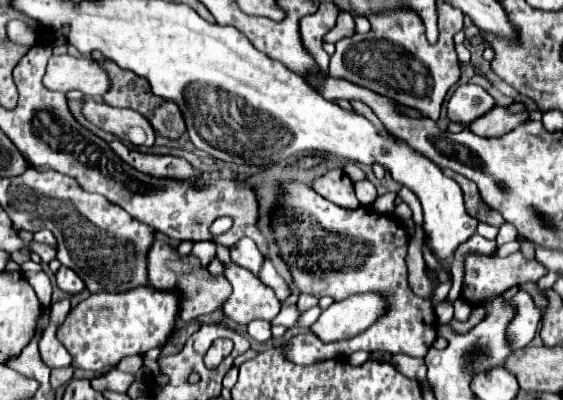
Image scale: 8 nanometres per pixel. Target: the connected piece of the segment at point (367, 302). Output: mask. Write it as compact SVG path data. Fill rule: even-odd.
M379 292L353 294L347 300L333 302L311 326L311 330L323 342L335 342L353 338L359 332L367 330L389 310L389 300Z

